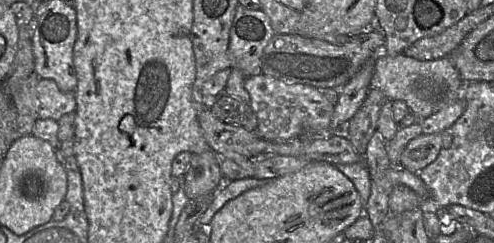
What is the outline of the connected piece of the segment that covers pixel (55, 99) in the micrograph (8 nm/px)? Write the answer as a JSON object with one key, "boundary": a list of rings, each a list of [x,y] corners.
{"boundary":[[[40,79],[37,87],[38,117],[41,119],[53,119],[58,121],[64,114],[76,110],[74,92],[63,92],[52,79]]]}

